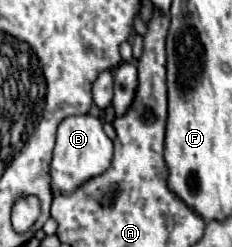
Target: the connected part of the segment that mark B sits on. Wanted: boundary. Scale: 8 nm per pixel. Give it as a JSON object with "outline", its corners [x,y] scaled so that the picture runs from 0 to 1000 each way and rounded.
{"outline":[[[388,462],[293,470],[259,494],[250,543],[241,543],[233,640],[216,672],[224,761],[276,785],[302,785],[397,713],[440,704],[474,672],[474,648],[483,648],[483,567],[448,543],[440,494]]]}

